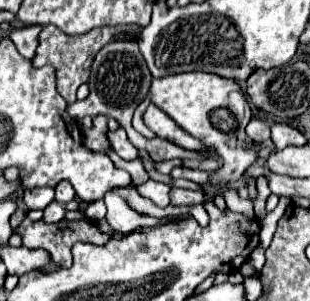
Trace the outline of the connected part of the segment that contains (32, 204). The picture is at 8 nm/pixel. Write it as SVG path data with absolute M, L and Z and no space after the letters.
M29 187L25 189L23 201L29 209L45 209L55 199L53 187Z

